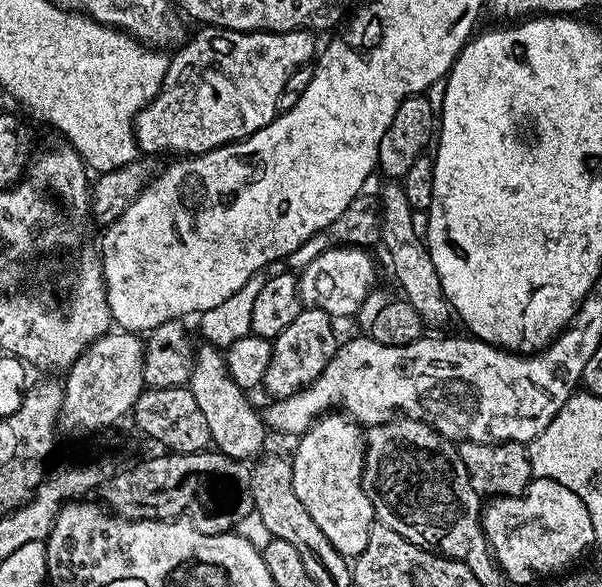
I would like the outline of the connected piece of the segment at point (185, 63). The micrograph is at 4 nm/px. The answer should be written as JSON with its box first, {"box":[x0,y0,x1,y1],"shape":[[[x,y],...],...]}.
{"box":[133,26,316,154],"shape":[[[202,26],[197,30],[199,32],[190,41],[187,39],[177,49],[179,52],[175,56],[173,54],[169,57],[167,73],[164,74],[162,88],[159,90],[158,95],[155,96],[153,102],[138,111],[138,117],[134,120],[133,125],[134,141],[138,144],[139,153],[158,154],[154,152],[178,152],[174,154],[197,154],[200,152],[211,152],[213,148],[218,148],[221,144],[233,144],[236,140],[244,140],[247,136],[256,134],[256,130],[268,126],[273,122],[274,117],[279,115],[276,98],[280,98],[280,90],[284,90],[284,82],[288,82],[288,78],[292,78],[292,74],[297,68],[307,67],[316,56],[316,48],[314,52],[314,40],[309,36],[311,33],[306,30],[296,32],[237,32],[231,28],[215,28],[213,26]]]}

